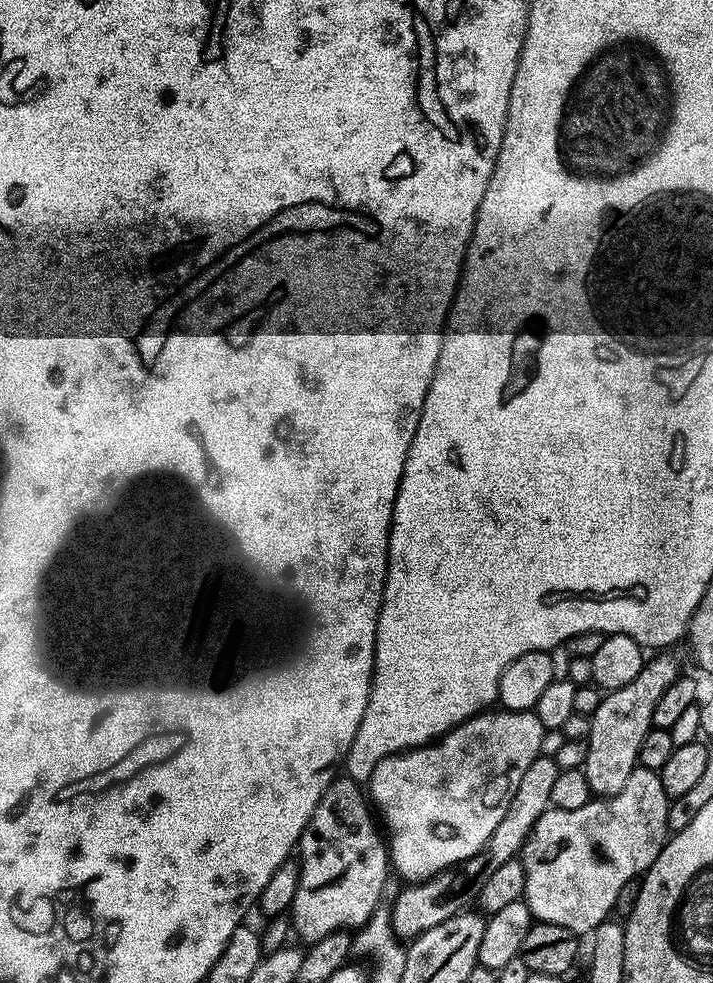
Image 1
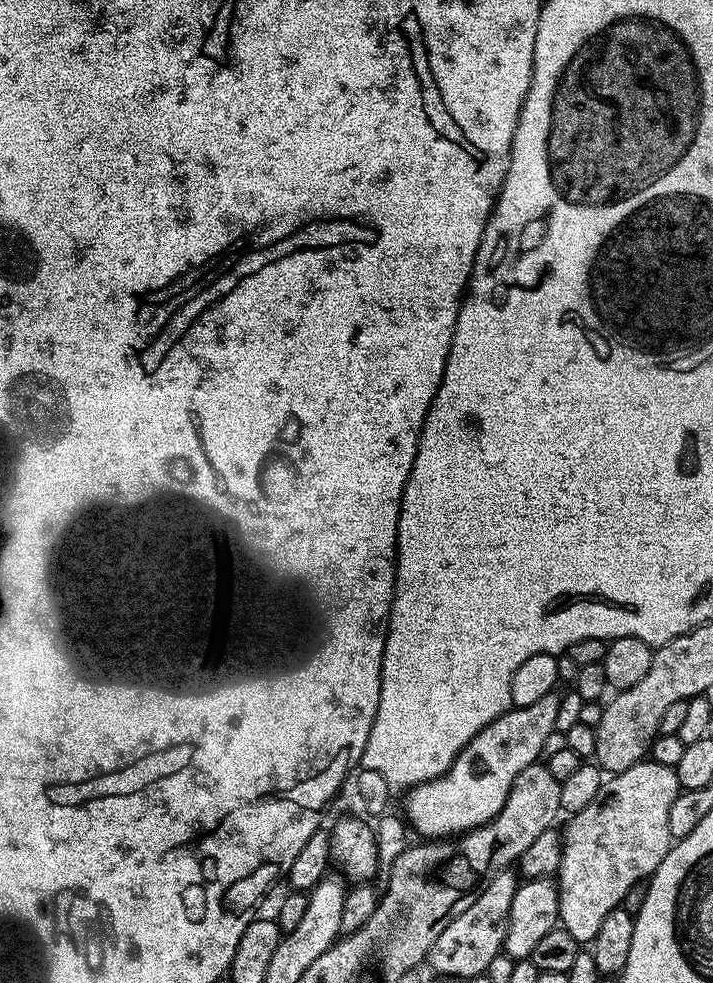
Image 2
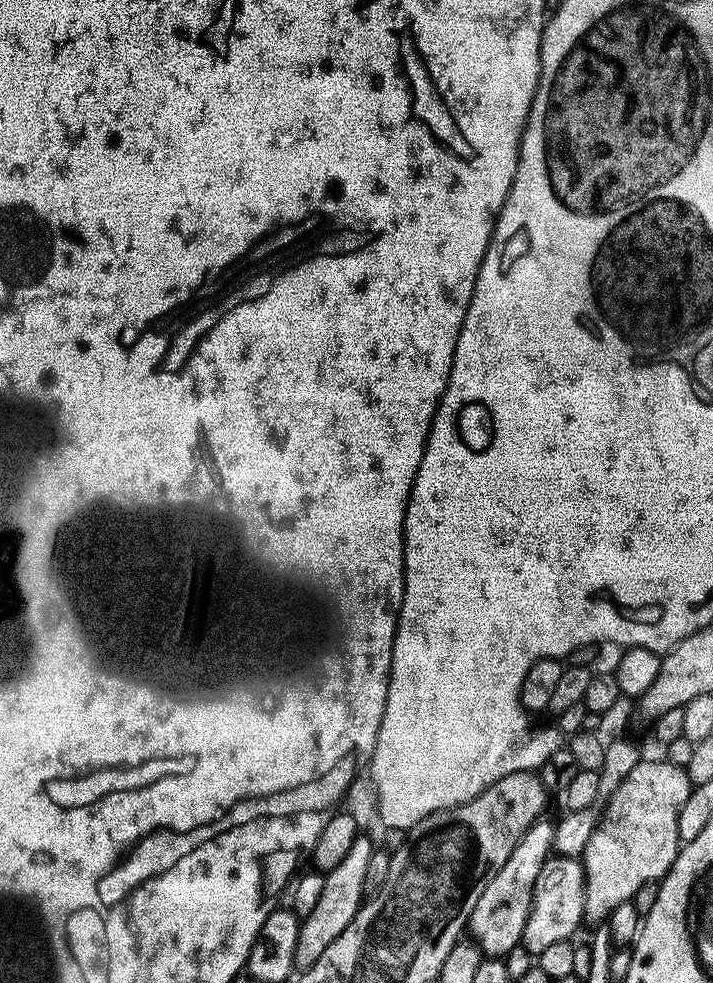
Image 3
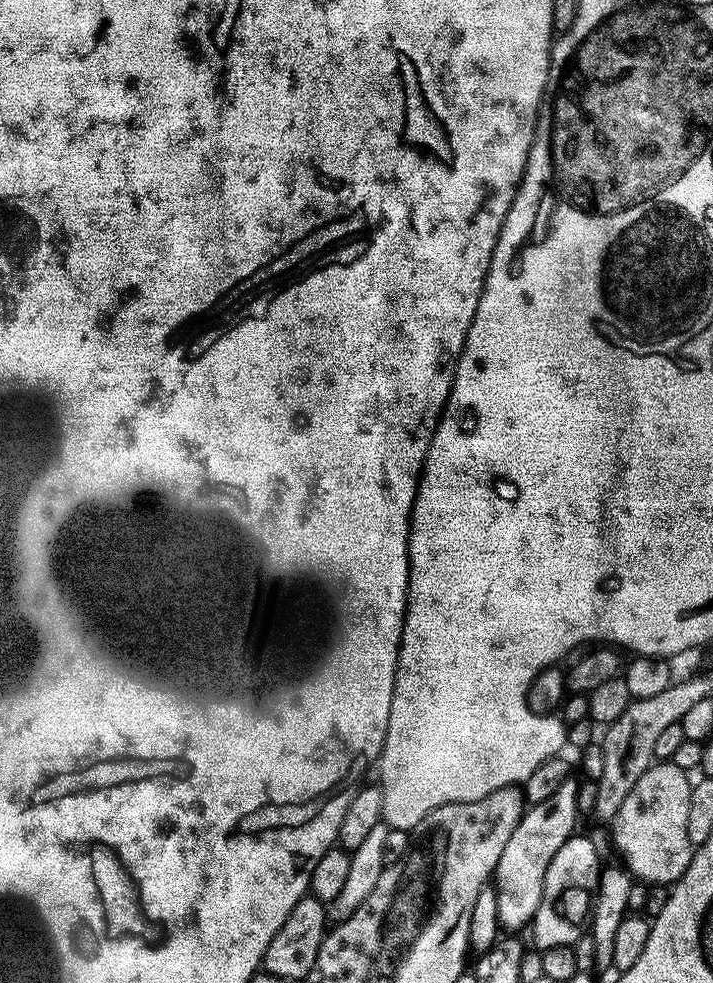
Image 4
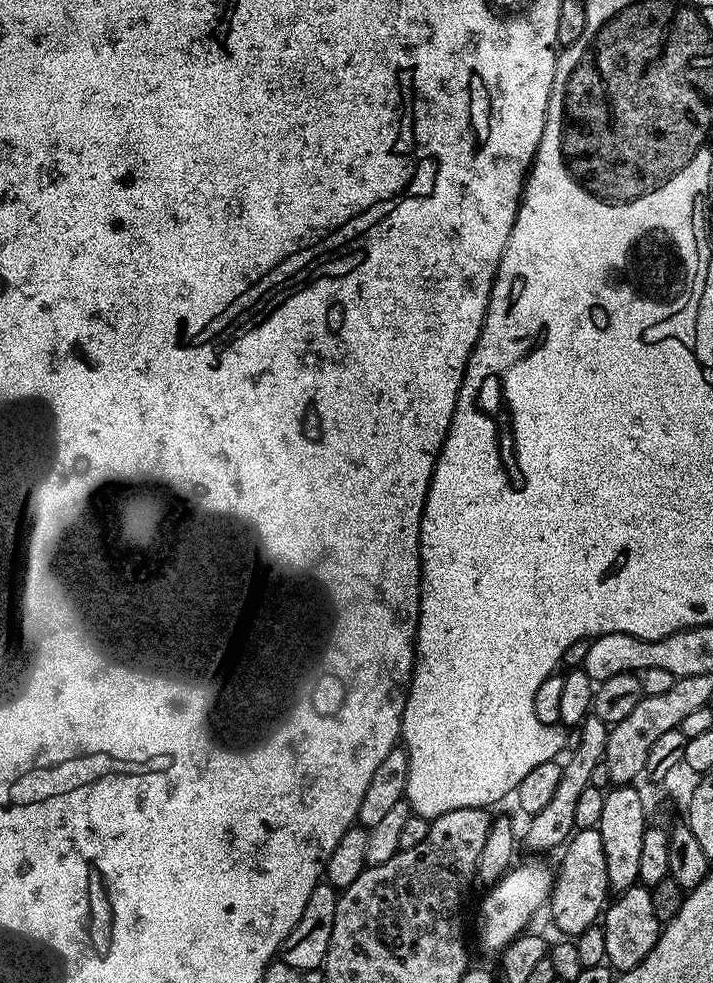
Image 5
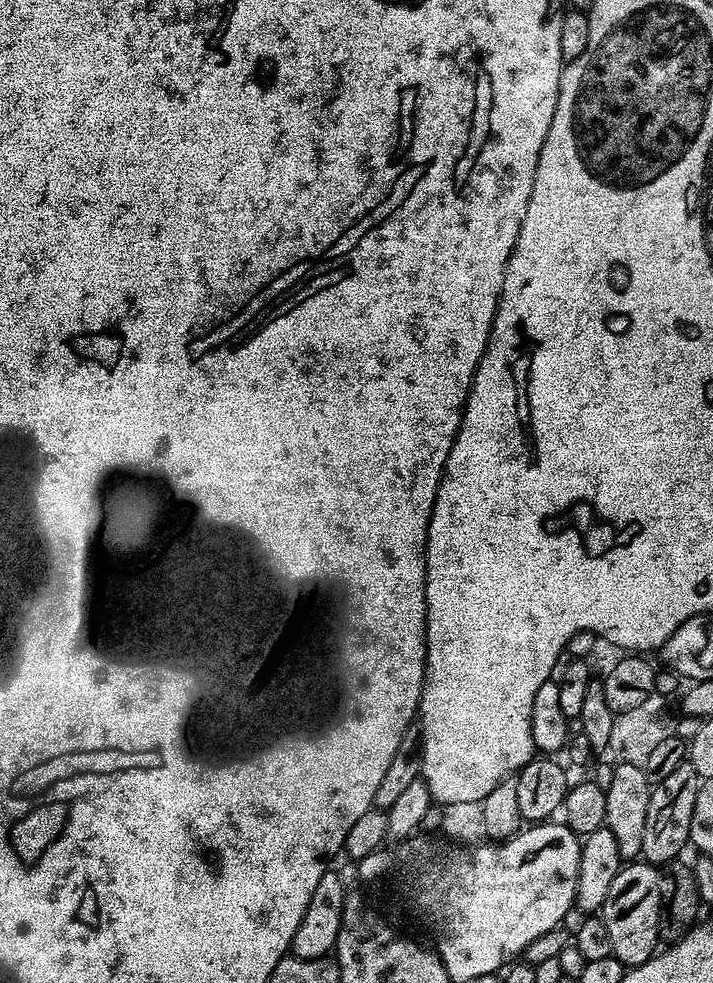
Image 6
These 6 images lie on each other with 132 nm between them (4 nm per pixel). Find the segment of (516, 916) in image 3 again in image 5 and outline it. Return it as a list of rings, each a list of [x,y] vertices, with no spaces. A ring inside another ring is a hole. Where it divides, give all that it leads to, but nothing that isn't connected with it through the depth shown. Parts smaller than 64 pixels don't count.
[[[590,714],[578,727],[582,732],[582,742],[579,743],[578,750],[574,750],[567,757],[568,764],[563,765],[562,782],[558,782],[558,790],[554,790],[554,798],[550,798],[550,802],[537,816],[527,821],[528,844],[532,848],[558,847],[559,849],[571,837],[576,828],[574,810],[577,809],[578,798],[590,785],[590,774],[593,773],[594,766],[604,759],[609,725],[604,724],[602,718]]]

